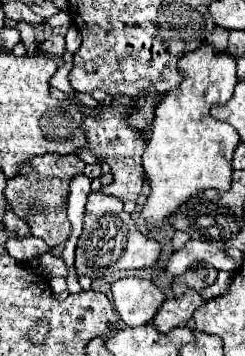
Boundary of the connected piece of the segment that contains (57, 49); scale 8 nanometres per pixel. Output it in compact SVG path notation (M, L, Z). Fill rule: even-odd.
M52 34L50 38L46 38L40 48L46 52L46 54L52 54L52 56L62 56L66 52L66 46L64 46L64 36L56 36Z

